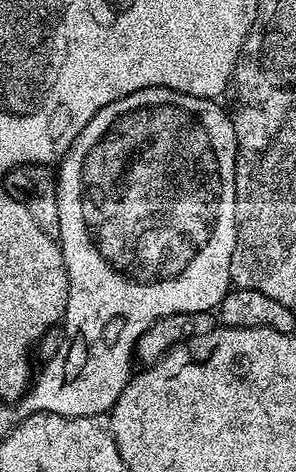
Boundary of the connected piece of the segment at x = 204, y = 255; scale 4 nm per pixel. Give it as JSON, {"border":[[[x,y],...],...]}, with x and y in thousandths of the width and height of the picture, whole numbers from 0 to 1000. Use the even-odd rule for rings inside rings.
{"border":[[[497,186],[426,199],[426,208],[372,216],[372,225],[345,225],[345,233],[331,233],[331,242],[291,258],[277,284],[264,284],[213,339],[199,341],[189,383],[203,472],[196,515],[216,534],[230,574],[230,638],[209,680],[216,731],[189,756],[145,773],[139,788],[132,782],[115,811],[61,850],[71,883],[111,881],[122,873],[166,873],[186,881],[351,881],[375,875],[449,794],[466,716],[507,689],[574,665],[740,655],[750,631],[784,602],[777,547],[797,519],[797,286],[780,244],[730,220],[740,218],[726,210],[615,199],[571,186]]]}

